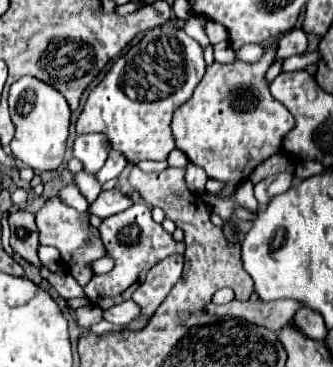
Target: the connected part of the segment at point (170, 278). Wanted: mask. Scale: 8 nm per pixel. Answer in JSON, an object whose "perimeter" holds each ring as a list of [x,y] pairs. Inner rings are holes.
{"perimeter":[[[168,257],[148,271],[144,283],[132,293],[132,299],[140,305],[140,317],[132,319],[126,327],[122,327],[122,331],[140,331],[148,325],[160,303],[180,279],[182,265],[182,257]]]}

